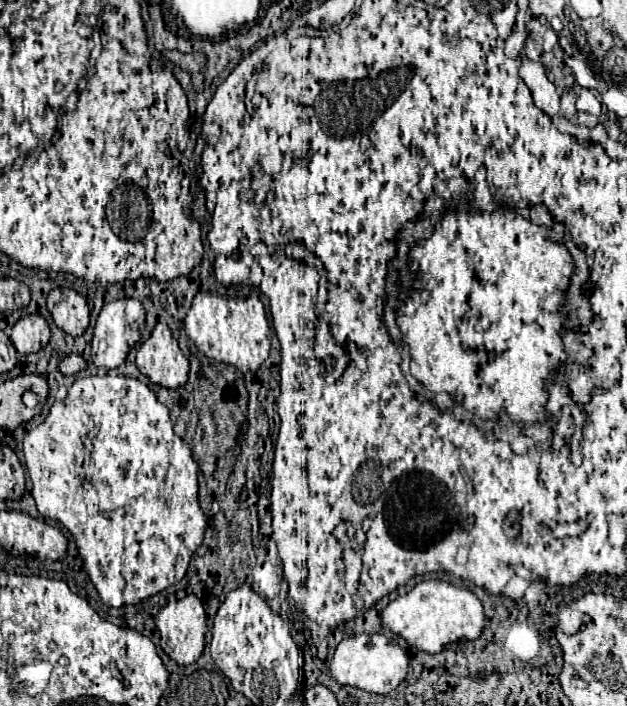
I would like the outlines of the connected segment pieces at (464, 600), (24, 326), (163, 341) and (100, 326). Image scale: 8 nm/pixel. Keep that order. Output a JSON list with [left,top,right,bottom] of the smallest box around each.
[[382,580,484,654],[10,314,50,356],[136,324,188,388],[91,298,146,370]]

